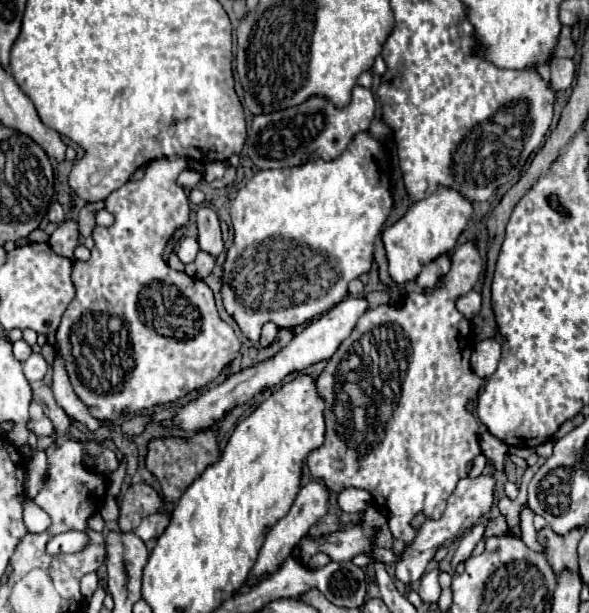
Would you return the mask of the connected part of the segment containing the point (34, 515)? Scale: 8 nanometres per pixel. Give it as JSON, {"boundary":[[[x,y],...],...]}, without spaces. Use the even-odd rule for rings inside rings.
{"boundary":[[[26,499],[26,503],[24,503],[24,523],[26,523],[26,529],[30,533],[44,533],[50,527],[50,517],[32,499]]]}

